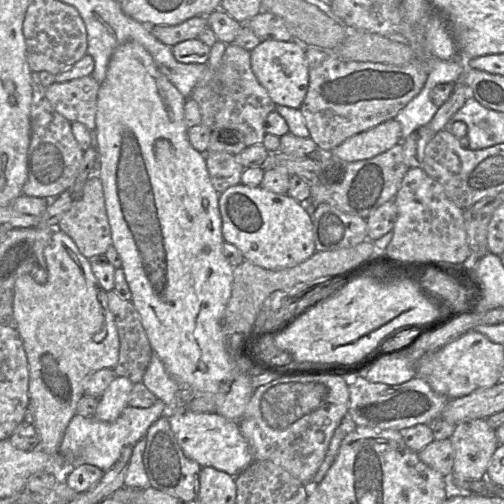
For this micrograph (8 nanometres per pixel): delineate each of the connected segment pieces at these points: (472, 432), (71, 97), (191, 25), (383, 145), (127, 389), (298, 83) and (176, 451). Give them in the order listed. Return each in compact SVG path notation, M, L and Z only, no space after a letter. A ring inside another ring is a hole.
M474 419L457 424L449 439L455 451L453 475L451 477L469 480L485 479L488 465L499 445L496 430L488 425L486 419Z
M91 76L67 82L54 82L46 89L46 97L54 109L72 122L84 124L94 133L97 97L100 84Z
M206 16L191 17L177 25L148 25L152 34L162 43L174 46L184 40L197 38L208 26Z
M393 118L349 137L330 153L347 162L367 160L402 141L401 132L400 123Z
M116 376L99 398L95 418L104 422L114 422L128 406L133 386L128 378Z
M264 40L250 51L251 68L276 105L300 108L309 88L306 47L297 40Z
M167 414L161 416L150 426L145 438L146 448L143 463L150 480L150 486L179 499L181 502L197 500L198 478L202 467L184 455L170 427Z

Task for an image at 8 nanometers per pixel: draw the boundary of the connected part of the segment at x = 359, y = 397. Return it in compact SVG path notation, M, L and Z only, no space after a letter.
M364 376L350 377L348 415L360 427L372 429L394 429L401 431L416 425L428 425L437 420L448 405L448 397L436 393L420 377L414 377L399 385L372 383Z

